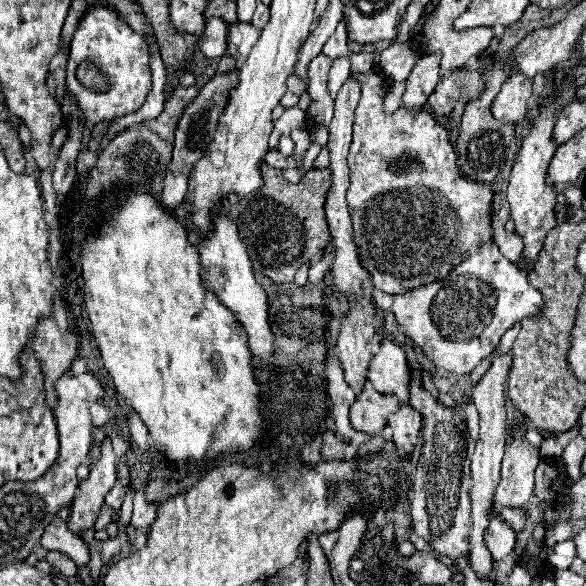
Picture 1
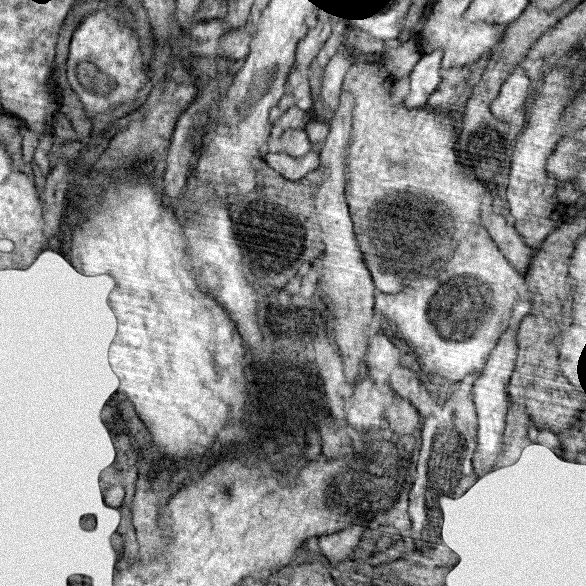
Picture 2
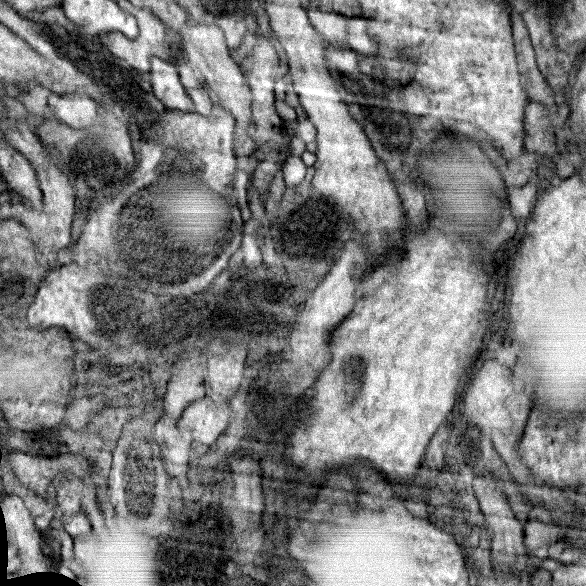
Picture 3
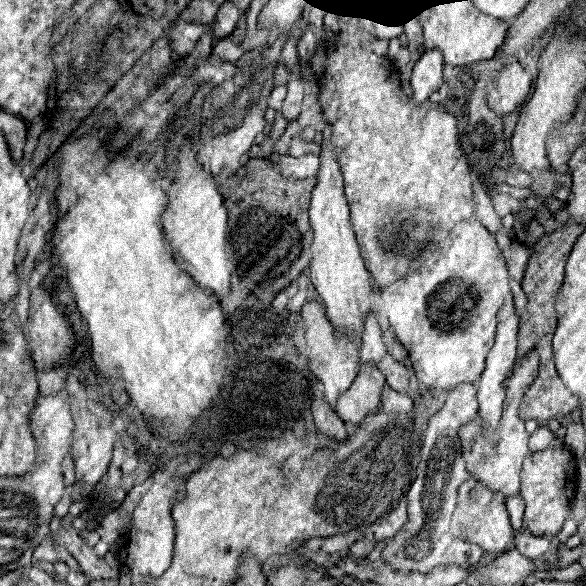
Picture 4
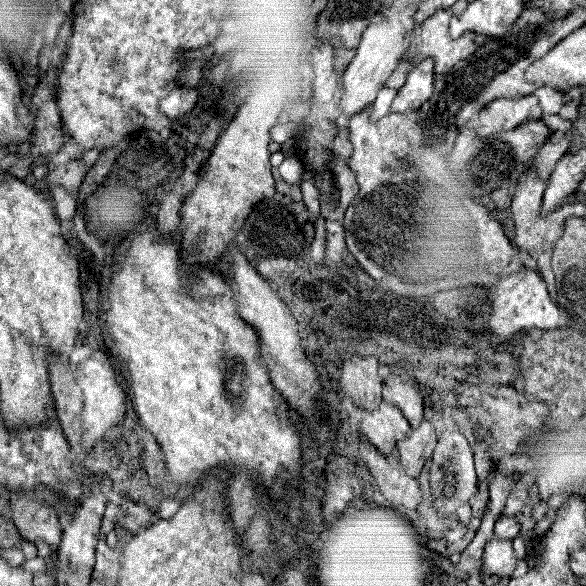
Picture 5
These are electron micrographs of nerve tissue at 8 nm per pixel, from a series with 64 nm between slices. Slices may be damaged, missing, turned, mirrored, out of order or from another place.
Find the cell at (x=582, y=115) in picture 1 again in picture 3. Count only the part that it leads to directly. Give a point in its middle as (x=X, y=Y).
(x=21, y=139)

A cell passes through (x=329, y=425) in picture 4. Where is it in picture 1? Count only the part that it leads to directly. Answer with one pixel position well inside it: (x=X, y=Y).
(x=334, y=448)

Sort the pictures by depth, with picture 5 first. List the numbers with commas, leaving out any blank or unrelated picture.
5, 3, 1, 2, 4

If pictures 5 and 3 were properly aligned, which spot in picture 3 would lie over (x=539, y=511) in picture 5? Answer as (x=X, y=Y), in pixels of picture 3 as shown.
(x=46, y=511)

